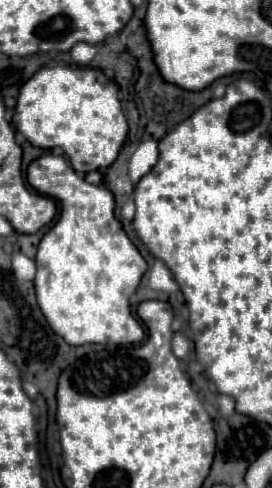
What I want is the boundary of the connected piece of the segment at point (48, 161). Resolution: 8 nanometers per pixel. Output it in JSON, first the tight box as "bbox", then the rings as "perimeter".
{"bbox":[26,153,146,345],"perimeter":[[[46,153],[34,159],[26,171],[28,183],[60,203],[60,217],[54,227],[42,237],[36,253],[36,299],[42,315],[50,323],[52,331],[58,333],[70,345],[86,345],[86,343],[112,343],[112,345],[130,345],[140,343],[144,339],[142,325],[130,315],[128,297],[136,291],[144,271],[146,261],[140,251],[132,245],[122,225],[114,217],[114,197],[102,185],[86,183],[76,171],[72,171],[66,159],[60,153]]]}

